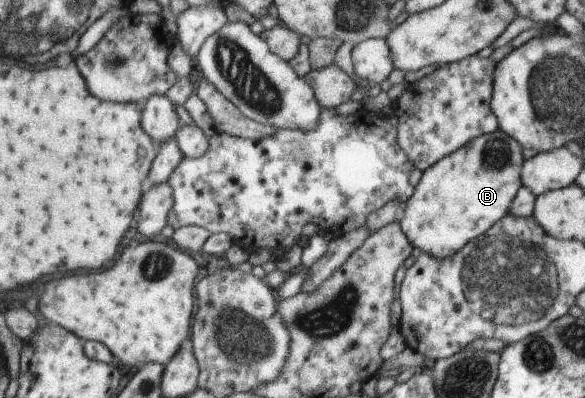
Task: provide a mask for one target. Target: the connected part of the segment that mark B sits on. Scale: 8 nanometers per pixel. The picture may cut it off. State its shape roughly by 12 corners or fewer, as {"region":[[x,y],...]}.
{"region":[[500,128],[423,172],[400,221],[451,257],[506,217],[524,185]]}

